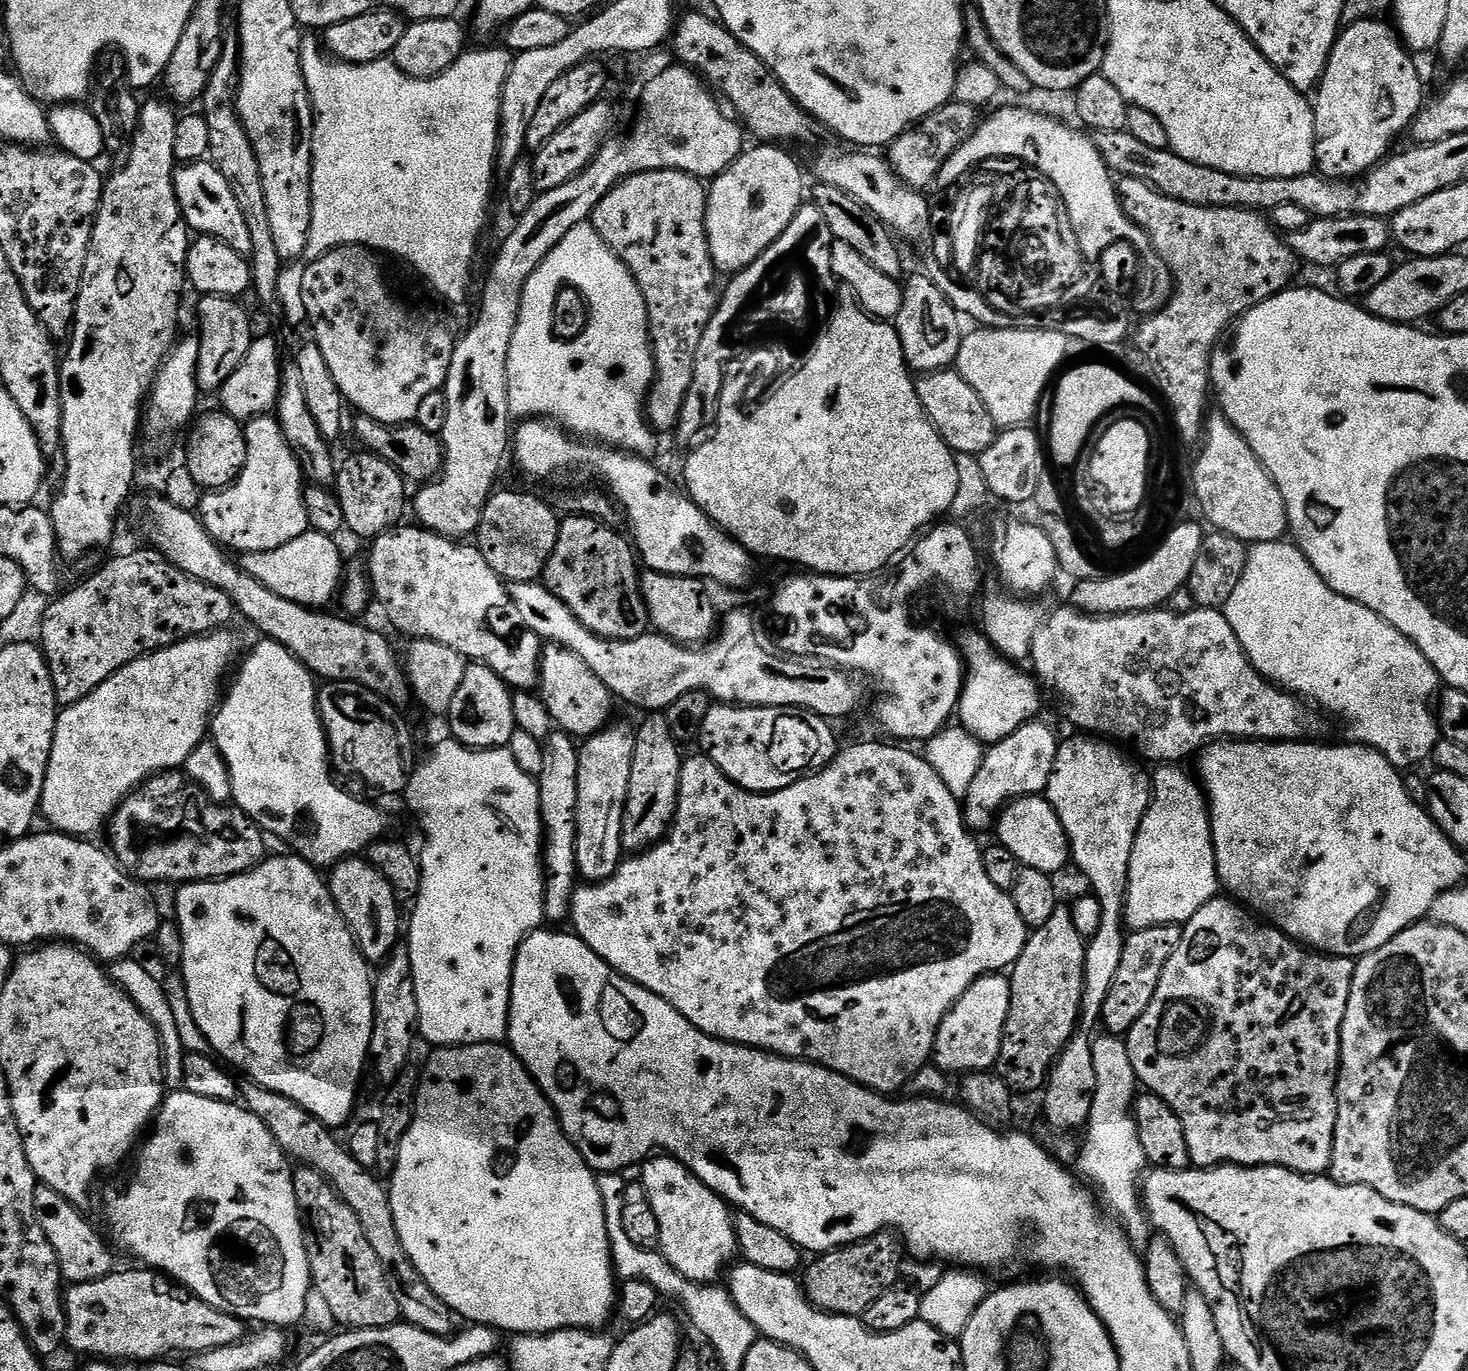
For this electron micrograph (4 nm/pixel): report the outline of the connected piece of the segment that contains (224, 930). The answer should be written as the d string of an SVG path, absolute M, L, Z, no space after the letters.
M269 855L257 868L237 876L226 876L219 880L201 880L179 885L176 896L174 919L180 926L182 946L184 947L184 988L188 991L188 1008L192 1011L192 1020L198 1031L204 1035L207 1047L225 1065L233 1069L241 1068L243 1075L255 1084L266 1086L302 1106L314 1118L327 1128L339 1130L344 1123L353 1119L352 1111L356 1108L356 1091L360 1088L360 1075L369 1063L368 1047L372 1033L372 985L373 973L364 955L358 950L352 931L346 926L334 898L330 894L325 877L310 862L300 856Z

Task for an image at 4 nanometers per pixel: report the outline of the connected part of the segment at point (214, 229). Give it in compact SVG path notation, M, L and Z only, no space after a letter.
M197 162L177 167L174 173L174 190L178 198L180 212L189 229L202 236L212 236L230 245L238 254L251 257L252 243L250 230L246 230L246 218L238 210L238 202L226 183L226 178L218 174L216 167L207 162Z

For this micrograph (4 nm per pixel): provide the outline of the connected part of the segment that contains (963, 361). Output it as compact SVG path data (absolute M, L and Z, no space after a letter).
M980 326L975 330L977 332L972 332L969 336L967 333L961 339L954 365L955 372L964 379L966 386L974 389L974 394L978 394L978 398L982 398L982 406L990 410L990 418L994 418L997 429L1023 428L1031 425L1031 420L1036 416L1036 407L1039 406L1048 383L1050 388L1054 377L1061 371L1060 363L1068 356L1068 336L1061 332L1043 332L1038 326Z

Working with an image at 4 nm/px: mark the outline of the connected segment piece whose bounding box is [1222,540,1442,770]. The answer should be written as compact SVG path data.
M1275 540L1274 542L1262 542L1258 546L1252 546L1248 549L1248 561L1246 562L1246 574L1242 574L1242 582L1238 582L1230 602L1226 602L1222 609L1224 617L1230 622L1234 634L1238 634L1238 642L1242 642L1245 654L1250 658L1250 662L1257 670L1272 684L1277 684L1286 692L1294 692L1297 696L1319 706L1325 713L1333 712L1336 716L1341 716L1348 723L1347 739L1353 744L1362 744L1366 748L1372 748L1375 752L1380 752L1387 758L1398 770L1405 770L1411 764L1420 764L1424 759L1431 757L1436 751L1436 744L1440 739L1440 721L1438 719L1437 709L1434 707L1434 701L1442 688L1440 675L1434 670L1434 666L1414 646L1410 638L1406 638L1394 626L1390 626L1374 610L1362 606L1357 600L1346 598L1334 590L1326 581L1310 566L1310 562L1300 553L1295 543L1285 542L1284 540Z

